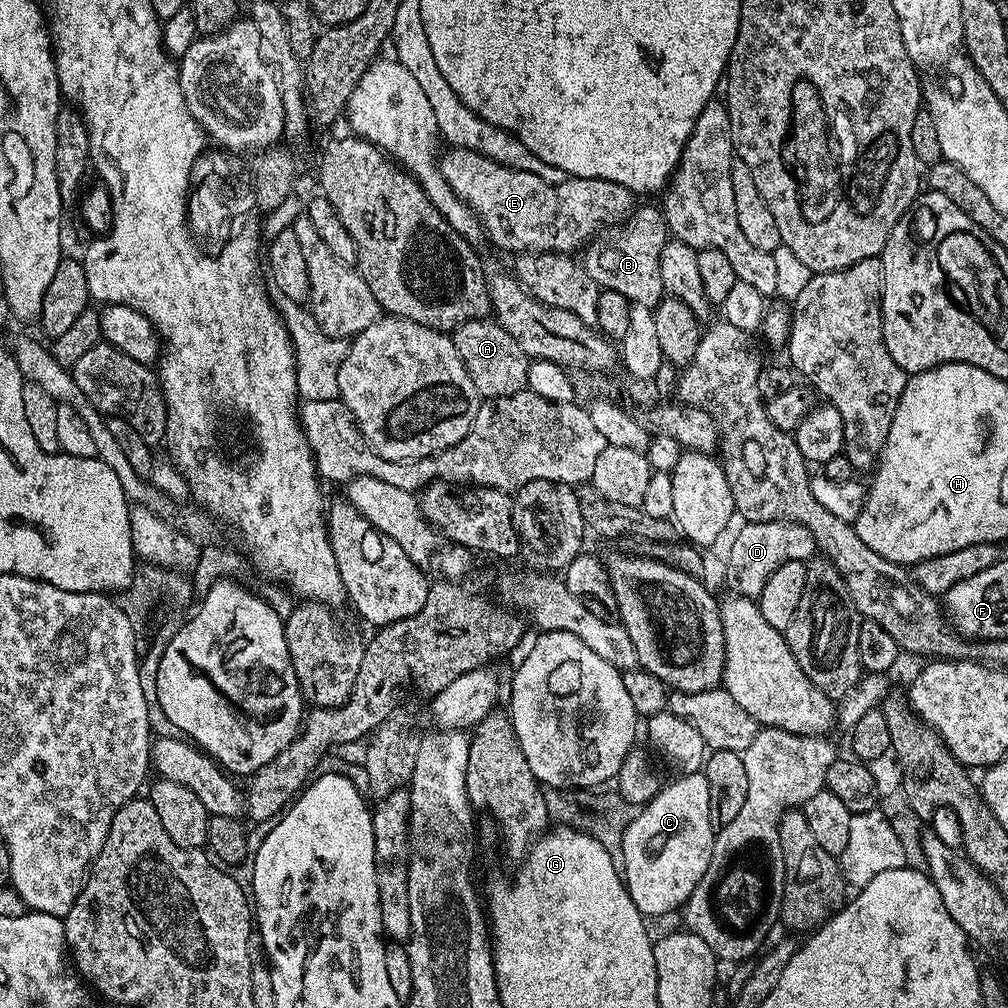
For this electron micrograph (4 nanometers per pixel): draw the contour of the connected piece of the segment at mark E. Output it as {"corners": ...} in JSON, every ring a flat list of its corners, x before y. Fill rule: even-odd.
{"corners":[[455,146,439,157,438,163,446,182,454,190,458,199,472,207,480,224,484,227,487,239,493,240,498,247,516,248,525,252,562,252,575,253,583,249,597,234,603,233,609,226,621,223,633,211,634,194,618,182,599,180,598,178,565,178,557,184,547,184,538,174,530,174,526,170,514,170,510,166,502,166,480,152,472,152,468,148]]}

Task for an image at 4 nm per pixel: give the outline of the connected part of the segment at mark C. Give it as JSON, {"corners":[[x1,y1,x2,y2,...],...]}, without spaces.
{"corners":[[703,771,683,773,672,784,663,785,654,799,643,805,633,822,623,832,621,852,623,854,622,874,631,900,645,917,662,916,687,903,690,894,709,868,713,857,713,842,716,828,709,808,709,783]]}

